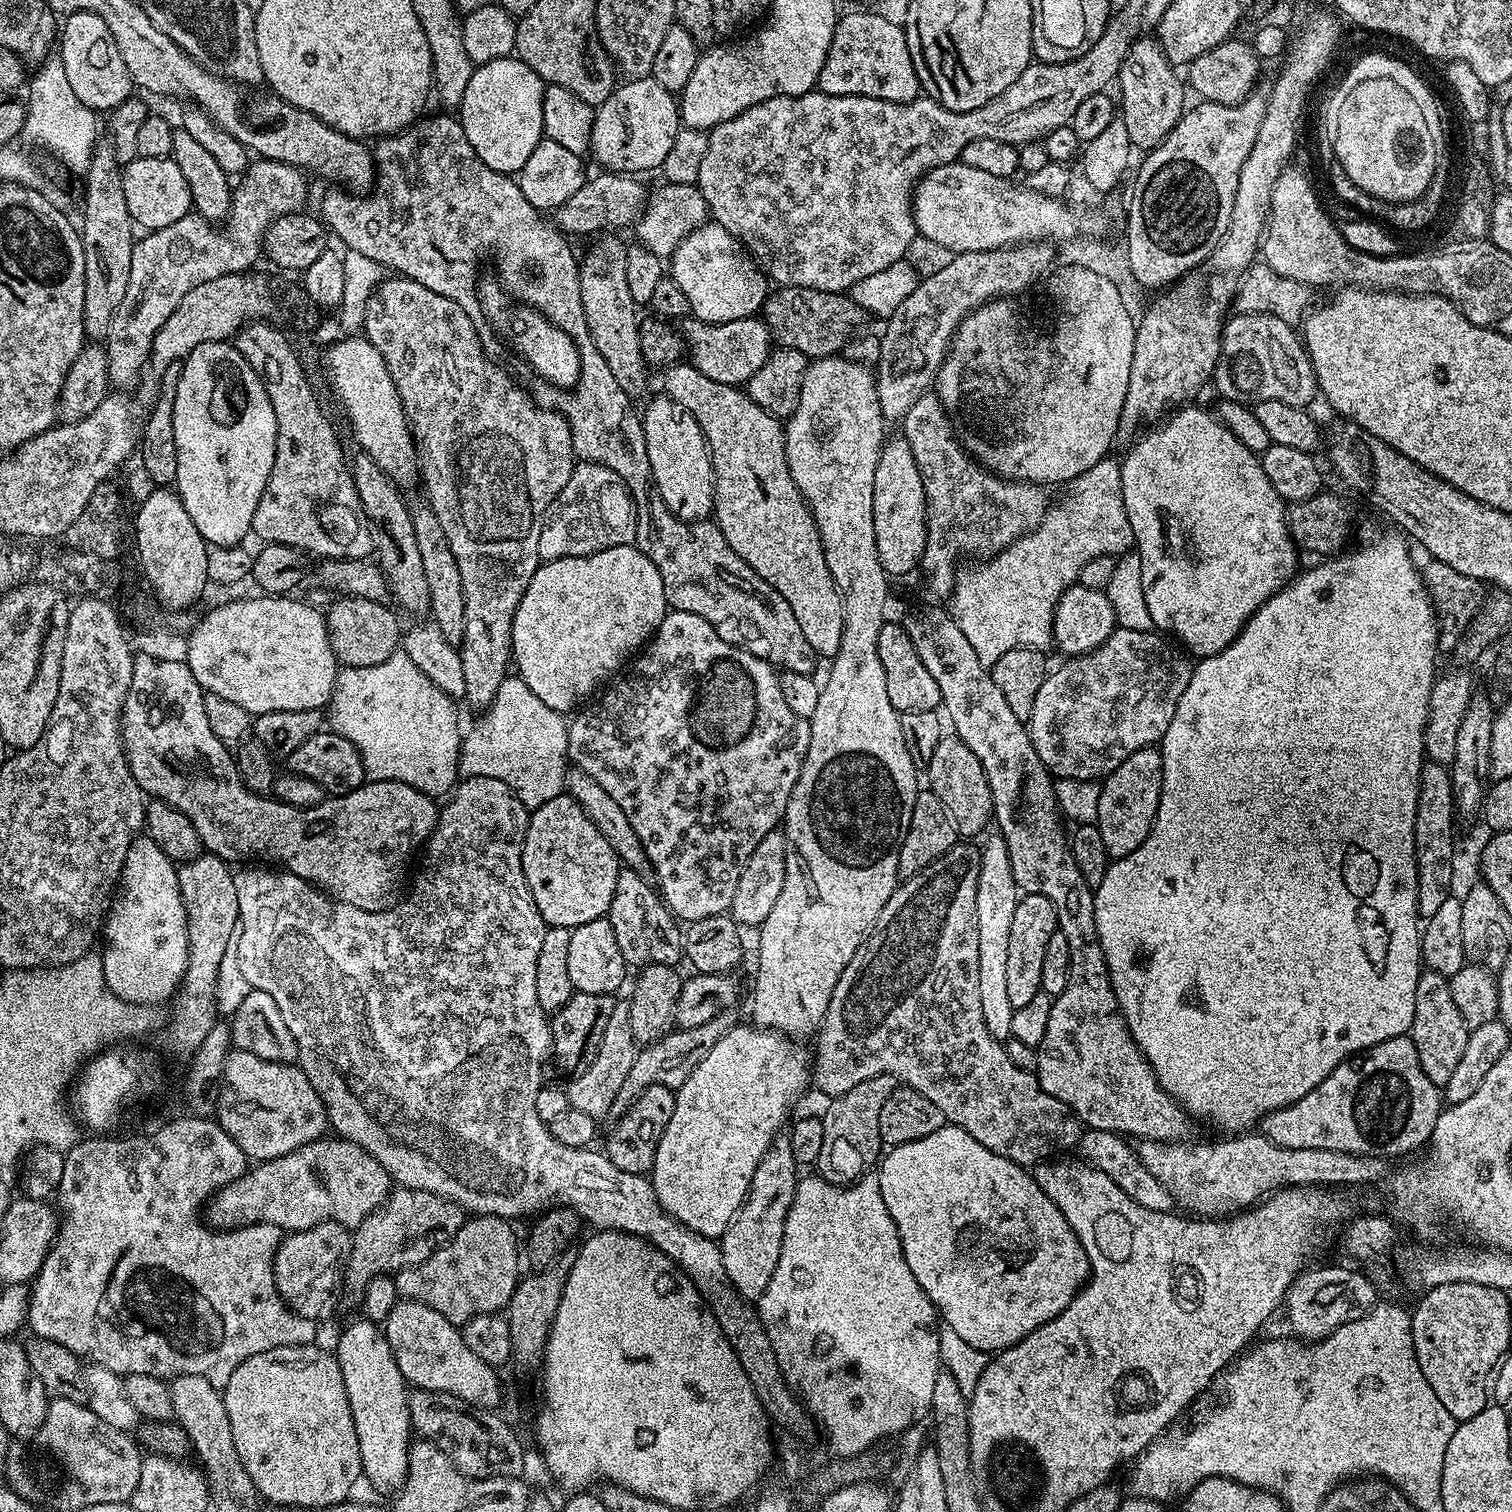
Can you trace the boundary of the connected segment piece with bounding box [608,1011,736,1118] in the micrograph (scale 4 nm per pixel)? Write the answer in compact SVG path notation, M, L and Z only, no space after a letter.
M731 1011L723 1012L723 1014L712 1018L710 1022L703 1023L702 1026L696 1028L679 1027L669 1031L662 1039L658 1039L652 1044L643 1045L637 1051L629 1074L626 1074L621 1089L614 1097L614 1106L610 1106L608 1116L619 1118L622 1114L626 1114L628 1107L652 1085L664 1085L673 1090L680 1088L681 1084L693 1072L694 1067L702 1062L702 1058L710 1052L711 1047L718 1042L719 1038L724 1037L732 1027L735 1027L736 1020L732 1015Z

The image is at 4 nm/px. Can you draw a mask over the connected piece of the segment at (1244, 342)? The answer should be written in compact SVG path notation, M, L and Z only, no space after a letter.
M1265 312L1258 314L1232 314L1227 317L1224 330L1220 333L1220 357L1216 363L1214 385L1225 400L1236 400L1245 406L1262 402L1286 402L1295 408L1307 409L1312 399L1317 399L1316 375L1312 359L1304 347L1297 329Z

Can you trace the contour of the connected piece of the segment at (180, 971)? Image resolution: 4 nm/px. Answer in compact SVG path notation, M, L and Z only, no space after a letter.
M146 834L137 836L130 850L126 850L126 862L120 871L118 887L102 924L102 959L106 986L110 986L110 990L118 994L118 998L131 1004L163 1005L175 997L176 990L183 981L188 965L188 923L186 906L178 890L176 869L174 861L166 858L162 850L158 850L158 842L154 842Z

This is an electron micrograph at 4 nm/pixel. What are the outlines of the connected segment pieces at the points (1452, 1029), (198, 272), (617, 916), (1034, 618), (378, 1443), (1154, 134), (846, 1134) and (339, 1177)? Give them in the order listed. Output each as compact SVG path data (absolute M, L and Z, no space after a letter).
M1421 971L1418 987L1414 990L1414 1022L1410 1033L1414 1046L1418 1050L1418 1062L1437 1086L1450 1082L1454 1070L1466 1050L1468 1023L1462 1018L1454 998L1450 995L1450 979L1437 972Z
M255 159L249 163L232 192L231 208L224 219L224 232L219 232L215 223L195 212L188 213L170 226L151 229L144 237L137 239L130 254L130 282L126 286L126 294L122 294L122 302L118 302L118 310L114 310L114 318L108 327L106 351L108 353L108 379L117 389L128 390L141 379L148 364L148 355L152 353L154 334L170 318L170 314L194 290L194 286L202 286L202 282L210 282L214 278L222 278L235 272L247 273L262 256L262 233L280 216L286 213L301 211L308 196L309 177L301 168L290 166L277 160Z
M621 867L614 882L614 898L608 907L606 919L610 926L614 926L618 950L622 950L625 965L632 967L633 964L636 970L655 964L679 965L679 960L684 956L681 925L668 911L659 891L644 880L647 879L633 868Z
M1107 456L1099 460L1086 470L1086 473L1080 474L1078 478L1069 481L1067 485L1066 496L1058 503L1053 503L1046 515L1043 516L1042 522L1035 528L1034 531L1028 533L1025 536L1020 536L1018 539L1011 543L1008 548L1004 548L1002 551L997 552L993 557L989 557L986 561L983 561L982 566L970 571L964 569L959 573L956 580L956 585L953 588L953 592L950 597L950 611L958 622L959 629L962 630L962 634L965 634L969 639L970 646L974 649L974 654L978 657L978 662L991 668L998 662L999 658L1002 658L1003 654L1006 654L1007 650L1018 648L1034 648L1040 651L1047 651L1052 643L1053 634L1053 618L1054 610L1057 608L1058 600L1062 594L1068 588L1072 587L1079 581L1082 567L1090 562L1093 558L1111 556L1116 558L1123 553L1129 551L1134 545L1135 540L1133 538L1133 527L1130 526L1129 515L1126 514L1125 499L1122 498L1122 482L1121 482L1121 463L1118 460L1114 460L1114 457Z
M359 1318L336 1340L334 1355L342 1370L342 1382L346 1386L346 1398L350 1402L350 1414L354 1418L354 1430L358 1434L358 1450L362 1458L360 1467L363 1479L369 1480L380 1492L395 1493L408 1473L408 1450L414 1439L414 1429L410 1410L408 1409L408 1393L402 1370L398 1370L398 1362L394 1362L394 1354L390 1342L384 1337L381 1325L373 1324L367 1318Z
M1156 38L1135 40L1120 67L1118 116L1126 126L1126 134L1130 134L1132 147L1140 148L1145 154L1158 147L1168 137L1170 130L1174 130L1174 126L1186 111L1186 88L1181 77L1180 80L1176 77L1176 72L1174 65L1164 57L1160 41Z
M875 1076L866 1078L866 1082L858 1082L854 1090L846 1090L846 1094L827 1101L828 1109L822 1112L822 1154L818 1154L814 1165L815 1171L826 1182L847 1186L873 1171L884 1146L878 1130L879 1115L883 1103L897 1087L898 1081L894 1077Z
M321 1138L304 1144L298 1150L282 1154L278 1158L261 1160L234 1182L230 1182L225 1188L219 1188L206 1205L208 1227L227 1230L245 1228L248 1224L267 1224L273 1229L281 1228L281 1233L287 1234L310 1230L310 1226L333 1220L349 1230L355 1230L379 1204L383 1204L388 1193L393 1191L394 1181L369 1152L362 1150L362 1146L351 1144L343 1138L328 1139Z

